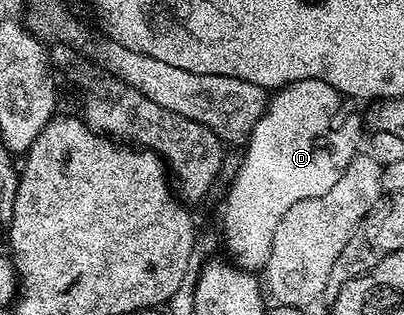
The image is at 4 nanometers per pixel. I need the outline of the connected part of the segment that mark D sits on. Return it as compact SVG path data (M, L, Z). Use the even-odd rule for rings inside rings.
M322 79L286 84L267 102L266 111L246 140L246 153L224 209L226 243L237 266L263 270L284 213L298 201L328 193L357 155L364 121L346 110L344 103L343 96Z

